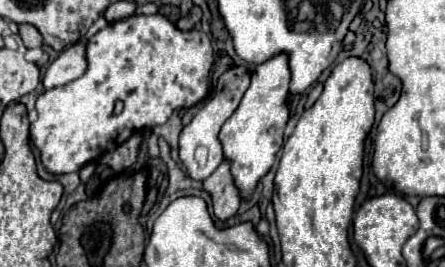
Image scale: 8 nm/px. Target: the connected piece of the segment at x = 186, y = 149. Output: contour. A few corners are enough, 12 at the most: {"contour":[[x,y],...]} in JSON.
{"contour":[[249,70],[221,74],[179,134],[179,160],[203,182],[223,162],[217,138],[249,88]]}

